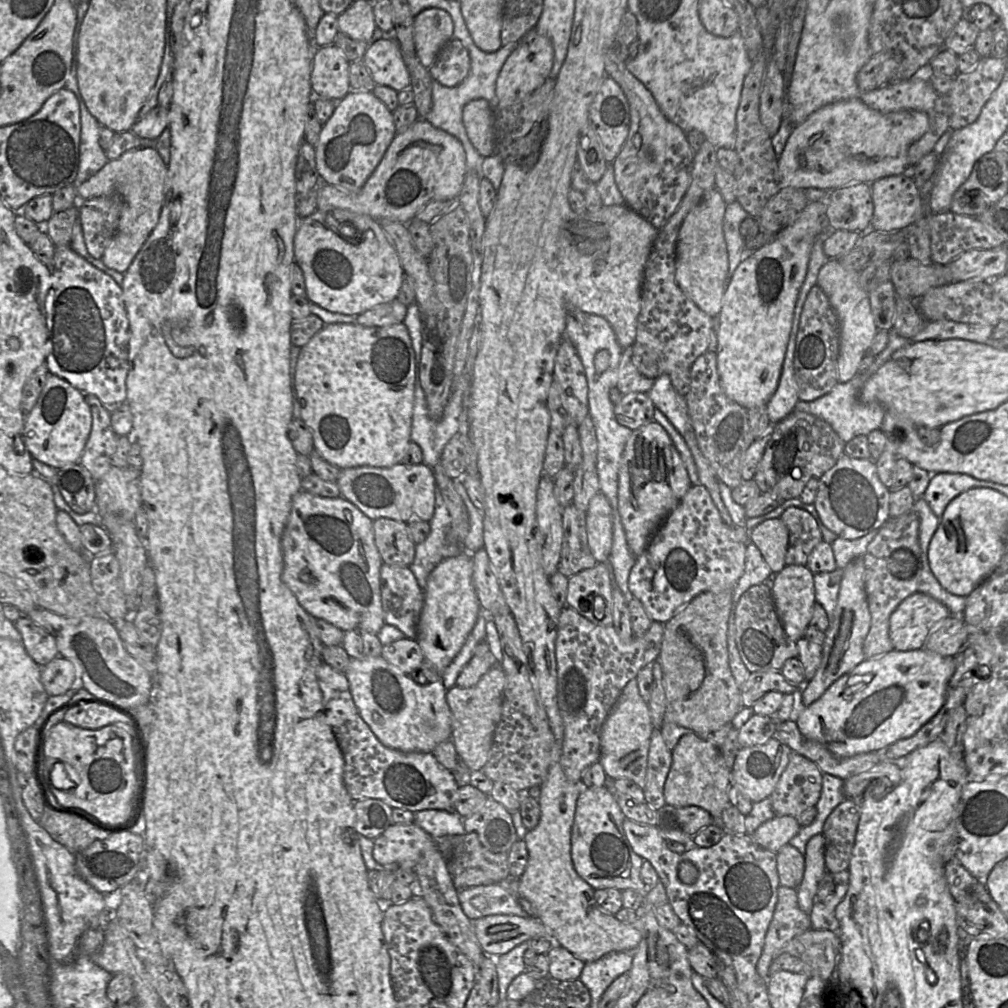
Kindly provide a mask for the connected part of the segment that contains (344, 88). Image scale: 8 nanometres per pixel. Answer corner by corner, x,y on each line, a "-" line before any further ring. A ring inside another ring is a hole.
334,44
314,48
310,75
314,98
340,101
351,90
349,65
344,52

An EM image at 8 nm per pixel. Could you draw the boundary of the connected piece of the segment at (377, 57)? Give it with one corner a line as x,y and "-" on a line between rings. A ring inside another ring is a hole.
395,39
370,42
363,61
376,85
388,86
397,92
411,88
410,75

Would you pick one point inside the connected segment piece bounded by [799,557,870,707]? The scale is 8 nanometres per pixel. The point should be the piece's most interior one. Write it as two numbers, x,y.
842,650

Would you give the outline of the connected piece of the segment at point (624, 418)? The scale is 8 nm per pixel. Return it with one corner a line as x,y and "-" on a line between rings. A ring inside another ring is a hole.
631,392
614,404
614,415
620,425
634,431
654,420
654,409
647,393

